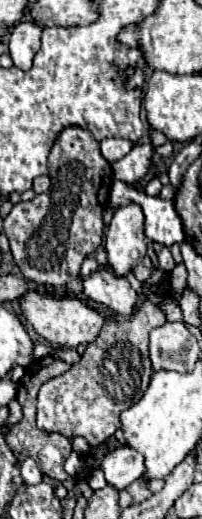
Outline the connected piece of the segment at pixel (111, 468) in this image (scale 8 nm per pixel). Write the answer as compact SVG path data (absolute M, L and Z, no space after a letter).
M120 446L106 454L106 458L102 460L102 470L108 484L116 486L118 490L124 490L144 476L146 466L138 450L130 446Z

